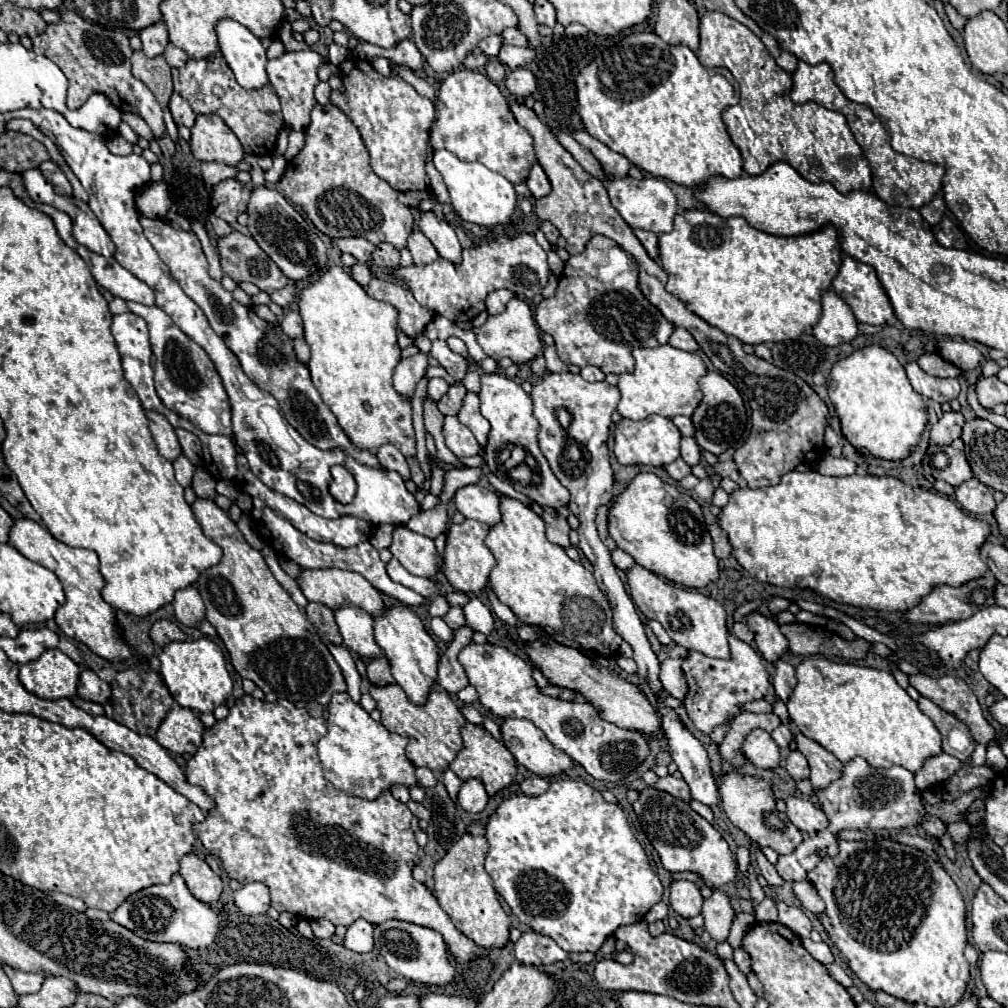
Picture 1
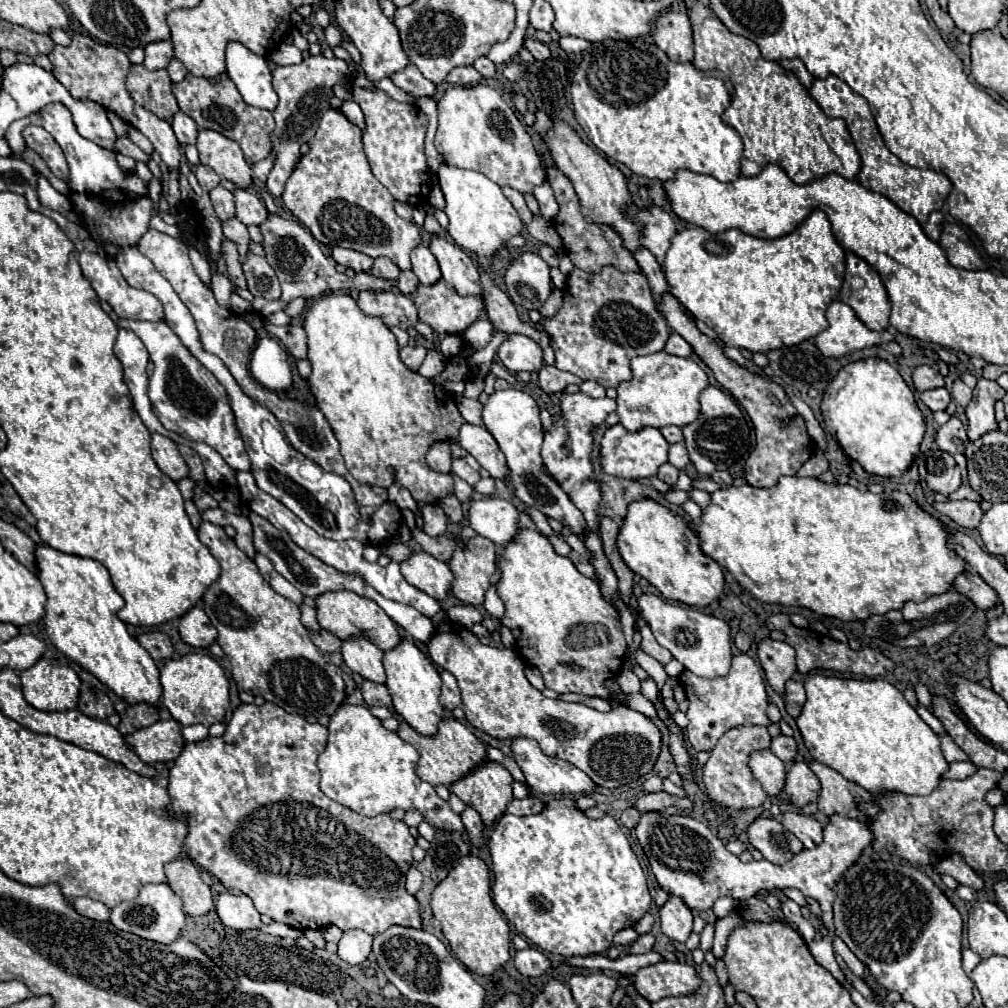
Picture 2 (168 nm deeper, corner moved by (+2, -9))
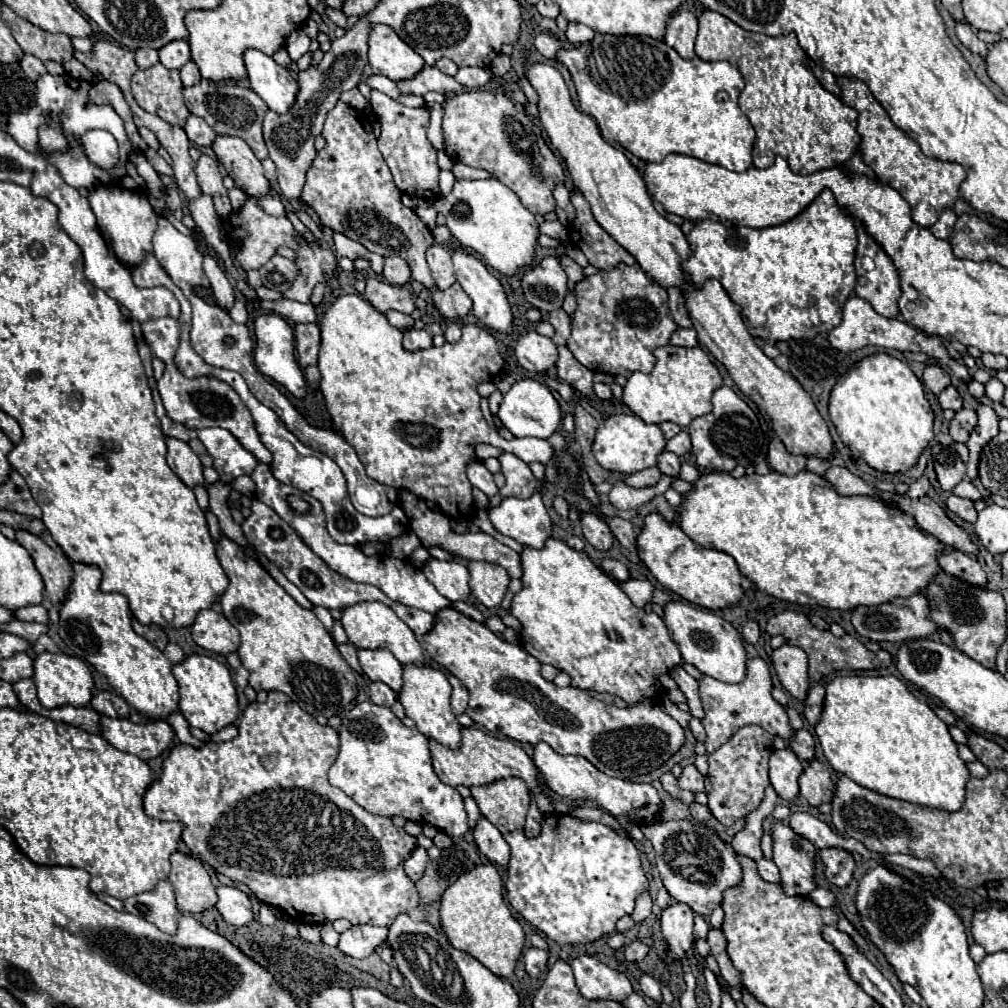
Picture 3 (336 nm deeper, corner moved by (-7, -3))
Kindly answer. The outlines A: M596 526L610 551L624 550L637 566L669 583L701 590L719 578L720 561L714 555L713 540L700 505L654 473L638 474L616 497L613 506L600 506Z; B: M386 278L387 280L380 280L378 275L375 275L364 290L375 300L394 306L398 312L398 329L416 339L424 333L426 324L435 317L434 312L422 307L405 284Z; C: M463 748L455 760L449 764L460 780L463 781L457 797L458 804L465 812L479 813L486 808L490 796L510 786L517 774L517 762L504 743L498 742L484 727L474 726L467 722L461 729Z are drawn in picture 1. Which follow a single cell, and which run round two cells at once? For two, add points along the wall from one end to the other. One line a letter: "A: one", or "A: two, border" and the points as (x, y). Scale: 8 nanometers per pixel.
A: two, border (611, 506), (607, 511), (607, 530), (617, 547)
B: one
C: two, border (463, 781), (475, 777), (483, 785), (488, 797)

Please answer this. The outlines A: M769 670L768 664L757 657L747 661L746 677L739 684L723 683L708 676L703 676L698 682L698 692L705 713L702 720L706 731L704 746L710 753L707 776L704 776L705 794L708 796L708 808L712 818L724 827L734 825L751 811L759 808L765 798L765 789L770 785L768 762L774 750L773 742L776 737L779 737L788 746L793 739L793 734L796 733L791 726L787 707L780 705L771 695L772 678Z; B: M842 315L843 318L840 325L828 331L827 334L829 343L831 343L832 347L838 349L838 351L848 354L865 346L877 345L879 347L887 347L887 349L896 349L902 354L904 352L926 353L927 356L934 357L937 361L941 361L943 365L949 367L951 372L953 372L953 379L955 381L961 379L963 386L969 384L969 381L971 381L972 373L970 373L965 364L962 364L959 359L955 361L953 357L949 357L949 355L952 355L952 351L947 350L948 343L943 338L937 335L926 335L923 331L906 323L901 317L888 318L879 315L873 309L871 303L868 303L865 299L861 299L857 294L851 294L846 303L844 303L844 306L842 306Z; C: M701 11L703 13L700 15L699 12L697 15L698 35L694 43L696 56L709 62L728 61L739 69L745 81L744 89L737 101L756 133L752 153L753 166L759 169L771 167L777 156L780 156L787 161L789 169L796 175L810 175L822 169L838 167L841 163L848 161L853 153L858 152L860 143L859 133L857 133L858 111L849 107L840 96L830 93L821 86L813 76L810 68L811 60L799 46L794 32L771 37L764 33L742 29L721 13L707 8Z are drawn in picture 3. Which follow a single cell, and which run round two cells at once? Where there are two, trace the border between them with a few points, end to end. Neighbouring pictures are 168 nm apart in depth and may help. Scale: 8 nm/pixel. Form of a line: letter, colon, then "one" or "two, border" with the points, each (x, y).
A: two, border (776, 736), (758, 724), (747, 724), (741, 726), (725, 742), (710, 753)
B: one
C: one

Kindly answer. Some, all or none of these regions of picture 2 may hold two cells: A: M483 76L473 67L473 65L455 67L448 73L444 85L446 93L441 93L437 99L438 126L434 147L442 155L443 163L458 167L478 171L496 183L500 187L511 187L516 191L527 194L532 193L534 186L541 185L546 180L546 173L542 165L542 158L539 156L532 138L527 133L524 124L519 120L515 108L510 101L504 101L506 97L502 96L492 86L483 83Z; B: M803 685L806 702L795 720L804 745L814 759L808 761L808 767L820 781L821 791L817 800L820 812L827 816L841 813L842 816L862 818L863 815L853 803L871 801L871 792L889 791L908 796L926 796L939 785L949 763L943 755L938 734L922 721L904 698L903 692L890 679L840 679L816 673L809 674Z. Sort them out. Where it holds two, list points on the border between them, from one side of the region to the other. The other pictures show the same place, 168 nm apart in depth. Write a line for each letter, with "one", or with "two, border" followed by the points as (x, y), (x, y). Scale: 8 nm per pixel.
A: two, border (482, 83), (464, 85), (446, 86)
B: two, border (814, 760), (827, 764), (870, 792)

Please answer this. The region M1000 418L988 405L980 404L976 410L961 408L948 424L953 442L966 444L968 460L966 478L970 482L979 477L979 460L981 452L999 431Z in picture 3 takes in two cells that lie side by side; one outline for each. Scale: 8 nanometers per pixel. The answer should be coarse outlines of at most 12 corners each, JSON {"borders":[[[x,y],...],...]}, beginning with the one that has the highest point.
{"borders":[[[988,405],[976,410],[977,426],[966,442],[966,478],[979,477],[981,452],[999,431],[1000,418]],[[961,408],[948,424],[953,442],[966,444],[977,426],[973,409]]]}

